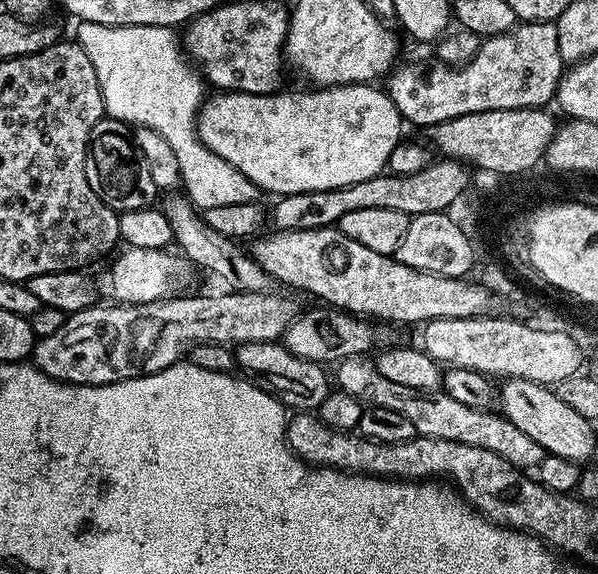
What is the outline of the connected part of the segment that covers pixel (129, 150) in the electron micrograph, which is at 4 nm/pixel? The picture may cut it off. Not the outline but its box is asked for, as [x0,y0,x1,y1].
[86,118,160,214]

